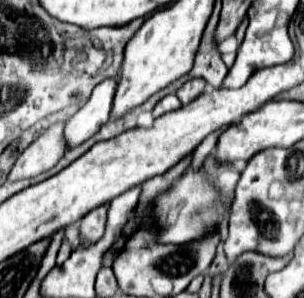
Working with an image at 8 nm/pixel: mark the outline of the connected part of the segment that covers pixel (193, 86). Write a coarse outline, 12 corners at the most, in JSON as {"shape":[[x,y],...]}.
{"shape":[[202,78],[188,80],[176,92],[182,104],[190,104],[204,92]]}

